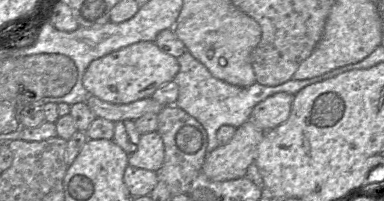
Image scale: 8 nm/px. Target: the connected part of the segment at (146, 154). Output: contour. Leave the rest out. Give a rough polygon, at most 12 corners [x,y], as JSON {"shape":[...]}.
{"shape":[[157,131],[141,134],[128,164],[157,172],[164,143]]}

